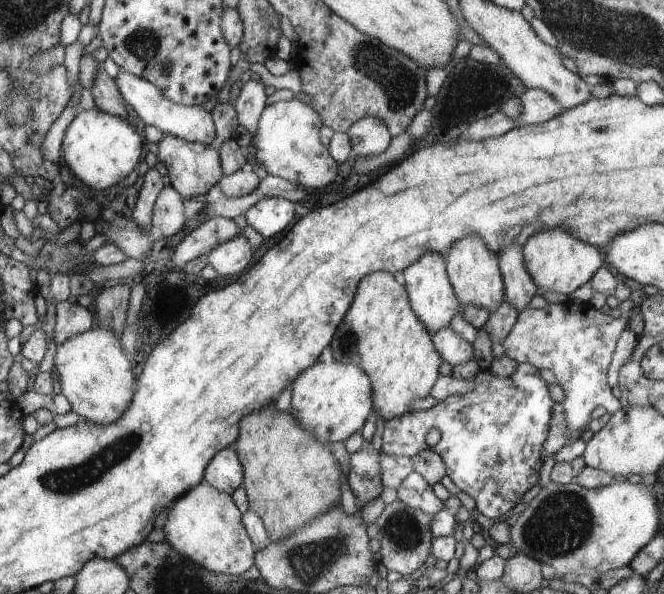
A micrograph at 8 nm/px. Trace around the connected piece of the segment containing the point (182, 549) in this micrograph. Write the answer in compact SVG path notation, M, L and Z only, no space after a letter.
M211 485L196 486L187 495L176 499L170 507L164 526L167 541L180 555L214 573L242 575L255 564L254 542L248 537L242 514L232 495Z

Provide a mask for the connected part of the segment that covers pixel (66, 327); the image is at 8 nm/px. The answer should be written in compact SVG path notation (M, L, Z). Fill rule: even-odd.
M68 301L56 303L54 340L57 346L66 343L72 336L91 330L93 326L94 316L88 312L88 308Z

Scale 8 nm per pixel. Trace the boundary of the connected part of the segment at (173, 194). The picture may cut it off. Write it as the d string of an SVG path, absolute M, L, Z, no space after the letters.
M170 185L165 186L157 197L153 209L153 230L160 236L173 237L182 230L184 224L186 216L183 199Z

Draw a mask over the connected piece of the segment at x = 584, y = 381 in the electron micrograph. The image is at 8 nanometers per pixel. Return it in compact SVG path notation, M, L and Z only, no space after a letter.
M630 299L620 302L620 318L611 315L598 316L596 328L586 328L588 324L576 324L578 320L576 310L578 306L570 306L570 302L563 304L548 304L541 310L526 308L518 314L513 330L502 341L504 353L517 363L532 364L535 368L546 368L556 376L557 384L564 391L564 420L570 431L567 442L578 441L582 430L590 422L590 414L598 406L607 407L612 415L624 407L622 400L614 398L612 388L606 382L608 366L612 360L615 347L624 328L629 327L629 315L634 307Z

